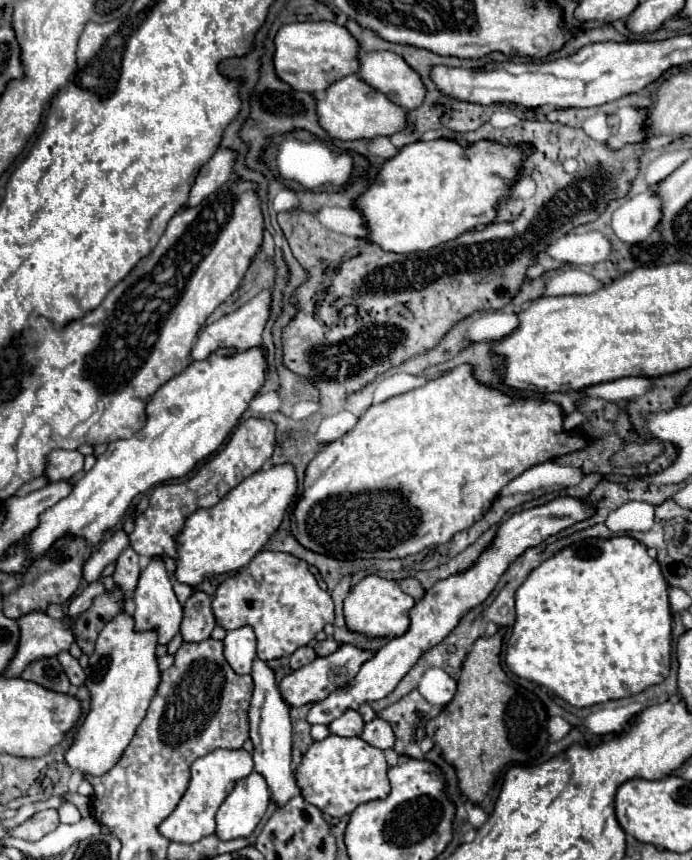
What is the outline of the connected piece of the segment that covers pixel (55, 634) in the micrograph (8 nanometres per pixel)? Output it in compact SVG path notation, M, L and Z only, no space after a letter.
M34 611L34 613L28 613L28 615L20 617L18 619L18 627L20 627L18 651L16 651L14 659L8 663L6 671L2 673L4 677L20 677L20 673L24 671L24 667L28 663L32 663L36 659L42 659L42 657L54 657L60 651L68 651L68 647L74 641L72 629L68 627L66 619L50 619L46 613L40 613L40 611Z

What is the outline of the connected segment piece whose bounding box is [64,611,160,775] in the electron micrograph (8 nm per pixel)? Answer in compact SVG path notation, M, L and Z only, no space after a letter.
M120 611L100 631L96 649L86 669L86 687L92 695L92 707L86 715L72 747L66 751L66 763L84 775L102 775L114 767L128 747L138 723L142 723L150 699L160 683L158 667L158 629L136 631L134 619Z

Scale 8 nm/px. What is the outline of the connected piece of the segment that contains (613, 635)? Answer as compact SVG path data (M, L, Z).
M628 535L614 536L612 539L586 539L582 543L564 547L560 553L556 553L554 557L546 559L540 567L536 567L530 573L530 577L522 583L522 587L516 591L516 623L506 649L506 665L518 677L548 687L574 707L592 707L598 703L606 703L610 699L630 697L634 693L648 689L650 685L660 683L662 679L666 679L670 671L670 653L672 653L672 611L668 601L668 583L662 577L658 561L648 555L647 547Z

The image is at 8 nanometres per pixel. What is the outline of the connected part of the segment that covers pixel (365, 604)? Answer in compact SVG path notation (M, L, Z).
M368 575L364 577L358 585L352 587L350 595L344 601L344 615L346 615L346 625L352 631L366 633L370 637L394 637L402 635L408 625L408 611L414 607L414 599L406 595L396 581L378 577L378 575Z

